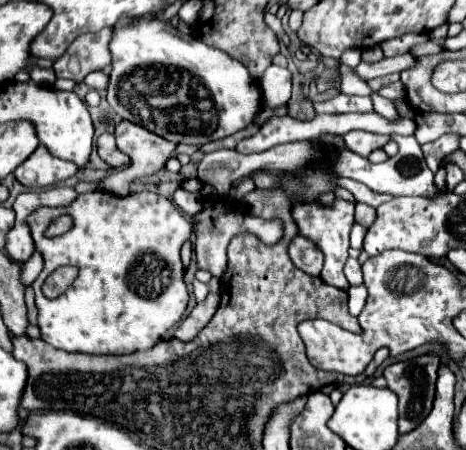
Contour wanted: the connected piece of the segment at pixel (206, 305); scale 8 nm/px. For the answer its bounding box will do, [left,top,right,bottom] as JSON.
[176,293,220,341]

